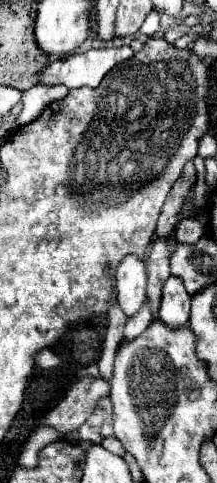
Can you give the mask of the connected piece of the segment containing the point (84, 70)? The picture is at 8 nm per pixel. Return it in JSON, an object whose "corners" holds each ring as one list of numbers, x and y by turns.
{"corners":[[106,47,90,49,80,55,70,55,68,59,52,61,38,75,42,85,66,85,68,89,78,87,98,87,104,75,118,63,132,57,130,47]]}

